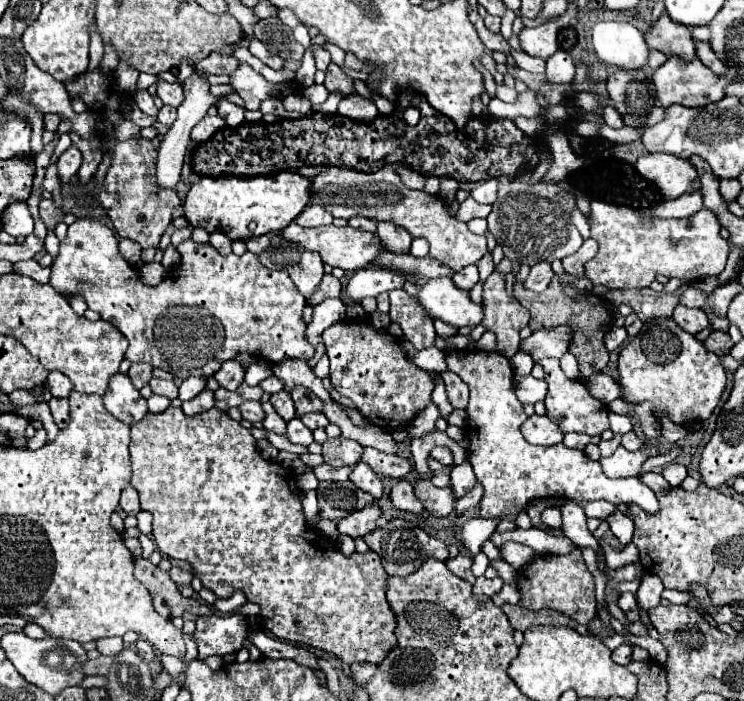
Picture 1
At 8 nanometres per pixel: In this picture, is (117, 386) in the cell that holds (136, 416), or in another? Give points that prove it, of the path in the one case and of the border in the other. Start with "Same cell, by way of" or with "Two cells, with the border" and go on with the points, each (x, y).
Same cell, by way of (132, 408), (121, 389)

